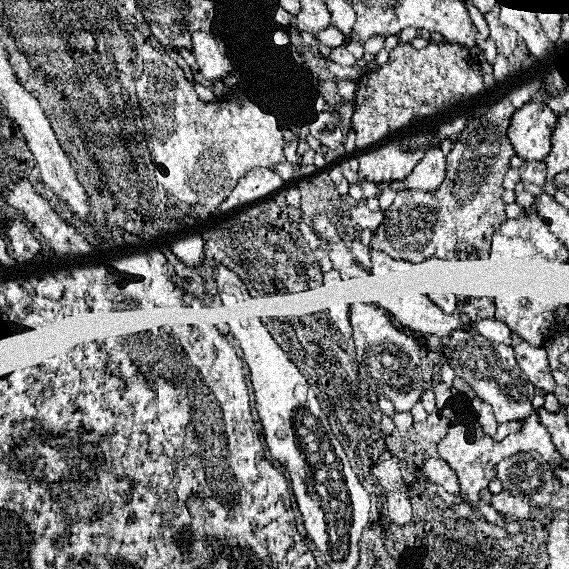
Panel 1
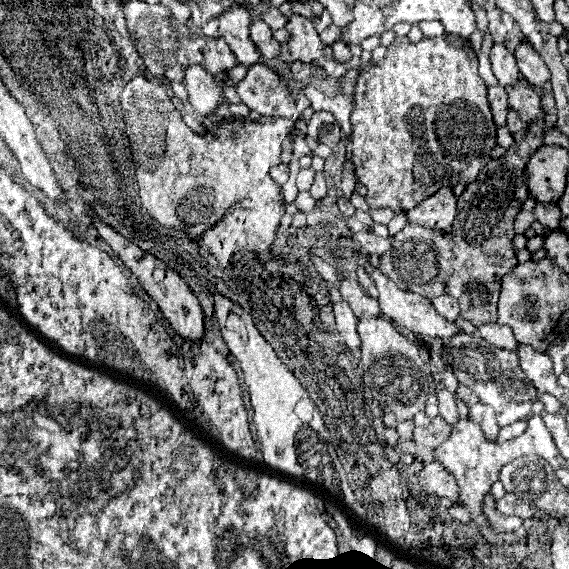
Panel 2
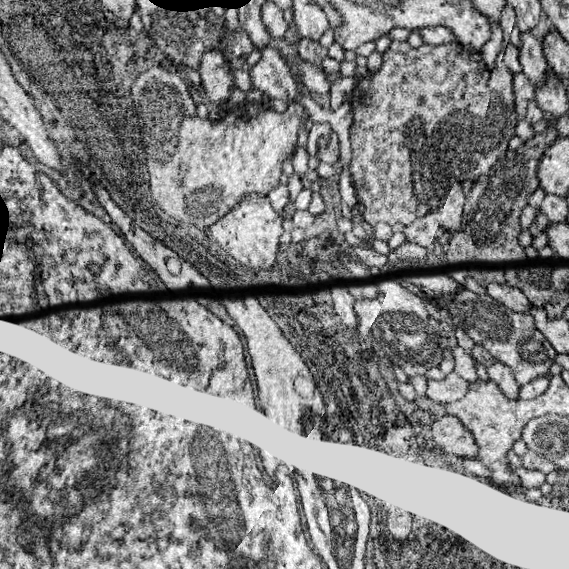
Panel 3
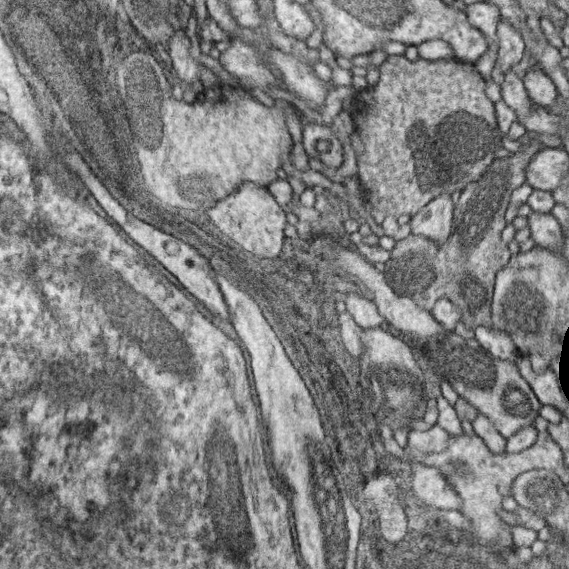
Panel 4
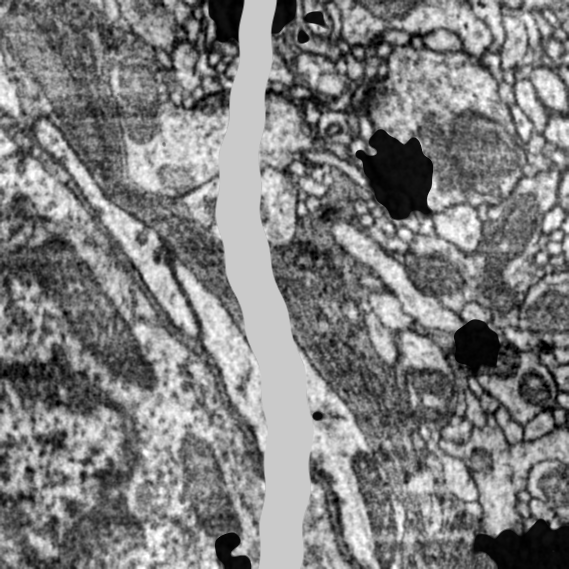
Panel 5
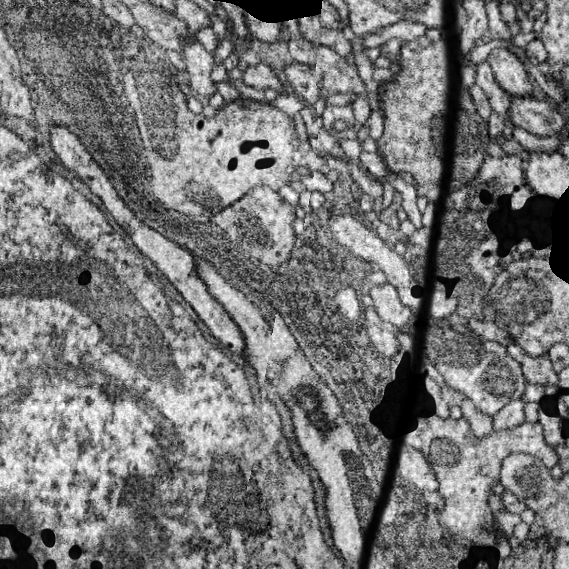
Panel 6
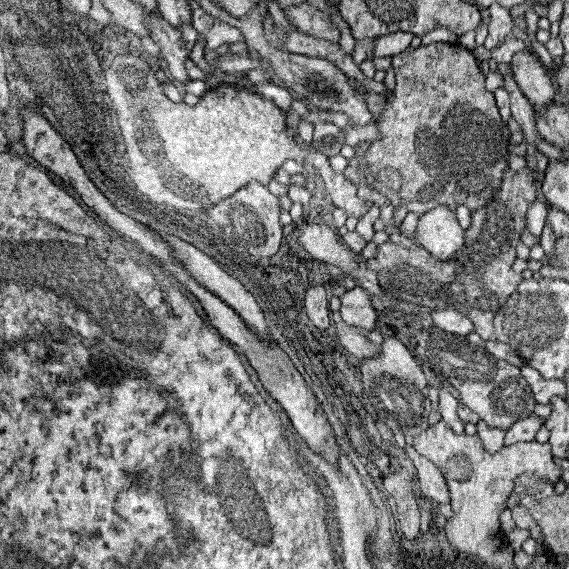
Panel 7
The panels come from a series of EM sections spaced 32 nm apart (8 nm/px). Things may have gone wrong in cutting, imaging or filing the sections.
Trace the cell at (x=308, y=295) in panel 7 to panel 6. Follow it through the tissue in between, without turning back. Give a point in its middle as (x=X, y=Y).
(x=347, y=299)

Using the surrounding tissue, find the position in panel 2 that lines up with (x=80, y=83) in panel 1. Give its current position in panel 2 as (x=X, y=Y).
(x=66, y=94)

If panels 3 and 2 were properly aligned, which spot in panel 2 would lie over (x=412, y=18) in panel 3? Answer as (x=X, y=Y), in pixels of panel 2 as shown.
(x=411, y=13)

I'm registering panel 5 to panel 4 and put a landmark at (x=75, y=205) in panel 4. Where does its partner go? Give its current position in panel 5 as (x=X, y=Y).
(x=56, y=189)

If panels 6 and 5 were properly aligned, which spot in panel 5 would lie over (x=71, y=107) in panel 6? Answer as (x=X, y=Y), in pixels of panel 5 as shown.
(x=53, y=97)

